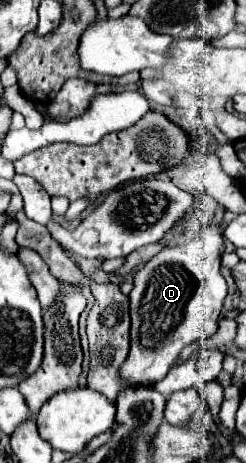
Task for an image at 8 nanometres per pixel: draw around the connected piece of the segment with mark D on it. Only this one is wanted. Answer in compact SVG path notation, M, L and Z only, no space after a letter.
M206 227L200 237L186 245L174 245L154 255L134 273L130 297L130 353L120 365L120 379L126 387L144 387L160 381L176 363L180 351L218 331L218 321L228 295L228 285L220 275L224 235Z

